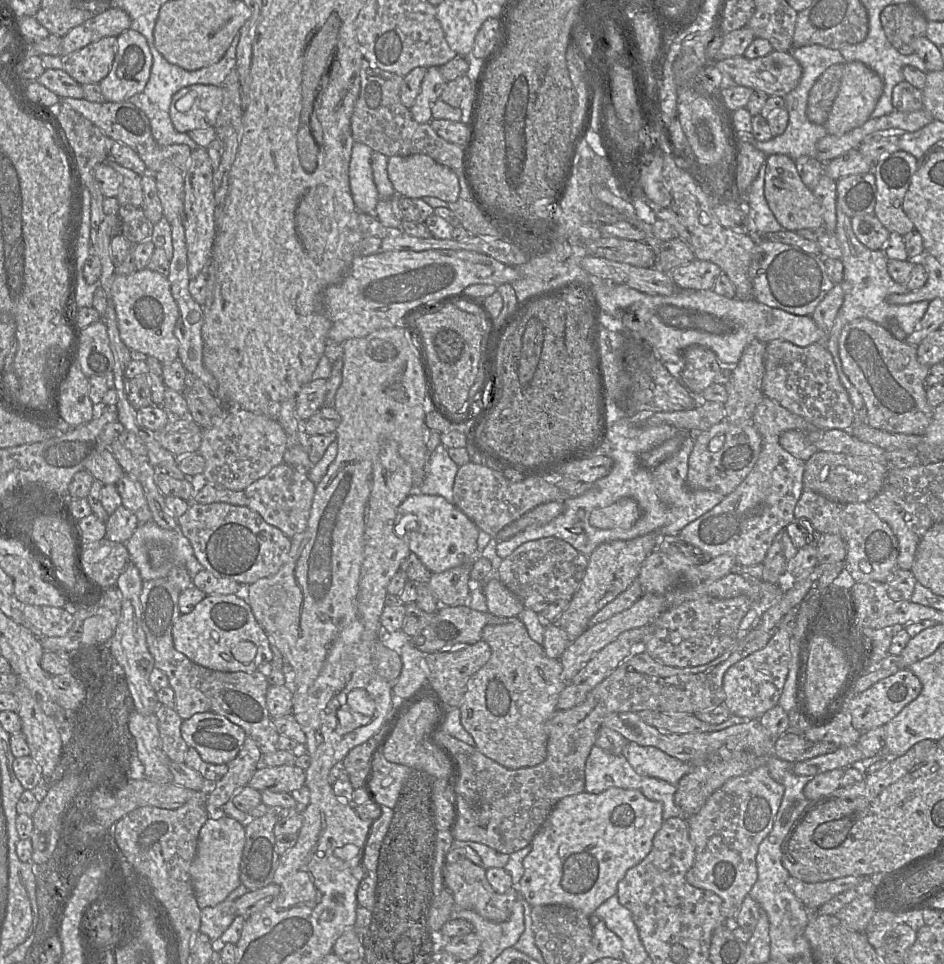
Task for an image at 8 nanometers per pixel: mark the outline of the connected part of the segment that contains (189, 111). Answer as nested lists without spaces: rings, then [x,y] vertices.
[[[194,84],[179,90],[170,104],[170,118],[177,132],[214,127],[222,106],[219,86]]]

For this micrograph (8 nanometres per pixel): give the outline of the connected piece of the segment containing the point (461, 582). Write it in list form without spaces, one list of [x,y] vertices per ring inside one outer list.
[[[464,563],[440,573],[432,573],[428,586],[440,606],[466,605],[471,591],[470,571],[473,563]]]

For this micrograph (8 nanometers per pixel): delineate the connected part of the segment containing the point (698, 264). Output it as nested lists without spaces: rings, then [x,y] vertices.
[[[694,259],[688,264],[674,268],[669,275],[679,288],[712,290],[716,278],[722,273],[718,265]]]

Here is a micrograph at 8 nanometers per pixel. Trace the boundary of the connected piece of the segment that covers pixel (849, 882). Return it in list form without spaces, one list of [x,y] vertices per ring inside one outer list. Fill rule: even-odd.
[[[847,876],[822,883],[804,883],[789,877],[787,886],[809,910],[817,910],[832,898],[847,890],[855,888],[870,876]]]

